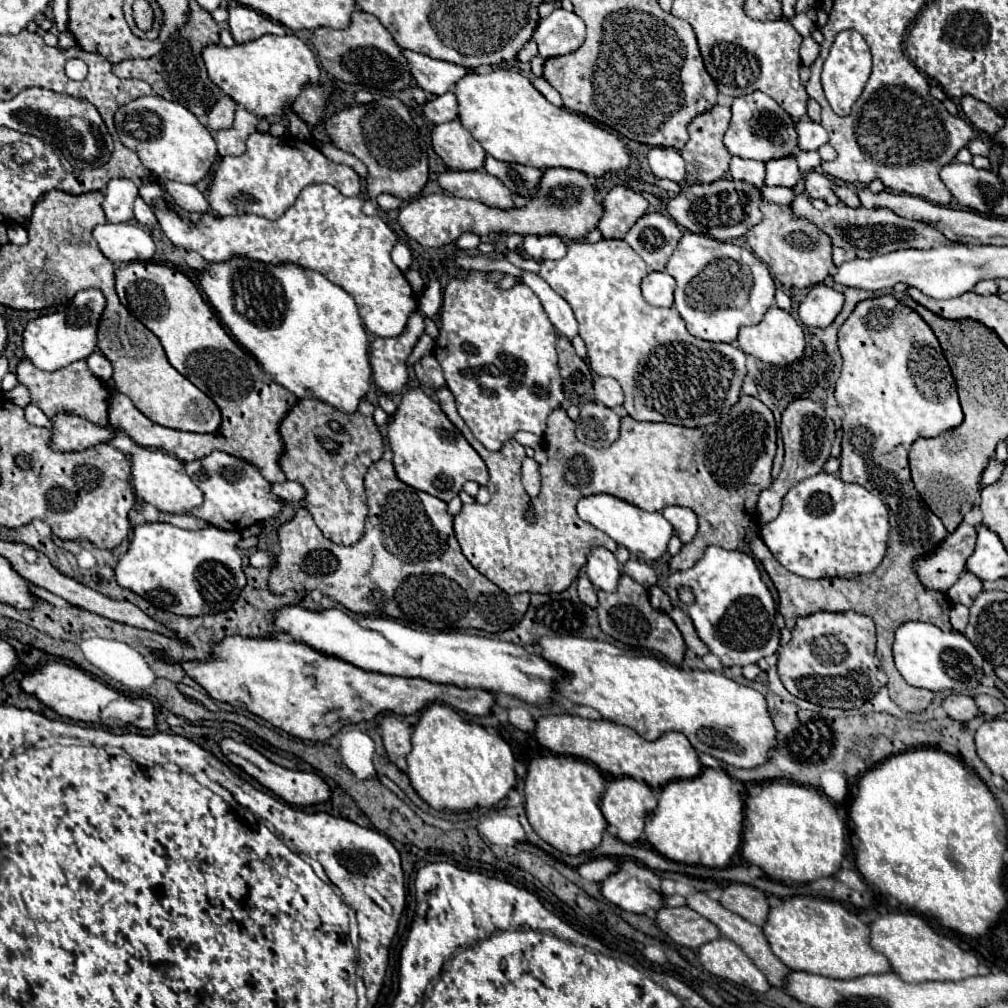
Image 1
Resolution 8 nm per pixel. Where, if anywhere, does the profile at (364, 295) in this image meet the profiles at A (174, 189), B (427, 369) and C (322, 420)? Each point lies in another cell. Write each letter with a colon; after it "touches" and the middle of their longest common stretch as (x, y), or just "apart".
A: touches (178, 204)
B: apart
C: apart

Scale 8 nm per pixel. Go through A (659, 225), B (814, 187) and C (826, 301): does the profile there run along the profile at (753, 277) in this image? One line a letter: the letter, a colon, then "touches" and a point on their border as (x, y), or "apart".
A: touches (673, 251)
B: apart
C: apart

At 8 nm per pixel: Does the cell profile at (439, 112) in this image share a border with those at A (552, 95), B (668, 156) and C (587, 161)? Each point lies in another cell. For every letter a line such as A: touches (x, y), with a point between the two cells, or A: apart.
A: apart
B: apart
C: touches (458, 103)

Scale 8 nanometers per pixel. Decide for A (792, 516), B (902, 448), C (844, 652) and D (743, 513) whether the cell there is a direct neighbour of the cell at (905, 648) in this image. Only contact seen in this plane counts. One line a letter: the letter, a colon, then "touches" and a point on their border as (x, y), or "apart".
A: apart
B: touches (893, 659)
C: apart
D: apart

